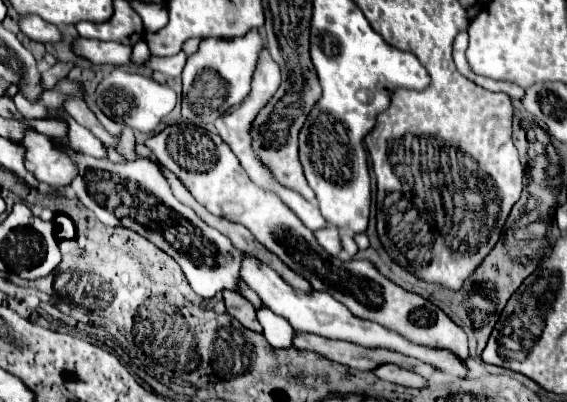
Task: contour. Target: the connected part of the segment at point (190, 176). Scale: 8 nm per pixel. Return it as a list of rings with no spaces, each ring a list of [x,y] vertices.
[[[176,124],[148,138],[146,146],[152,150],[152,154],[164,168],[178,176],[186,190],[208,212],[246,226],[288,268],[304,276],[314,290],[330,294],[334,292],[334,298],[338,298],[338,302],[342,302],[354,316],[378,322],[416,344],[424,344],[430,348],[448,348],[454,350],[460,358],[468,358],[466,332],[458,324],[454,324],[436,304],[432,304],[420,294],[414,294],[394,284],[384,274],[380,274],[370,260],[340,260],[326,254],[326,250],[322,250],[322,246],[314,238],[314,232],[308,230],[278,196],[274,196],[270,190],[256,186],[248,178],[238,158],[218,134],[212,134],[194,124]]]

